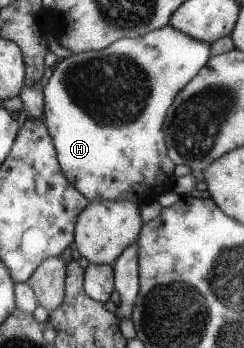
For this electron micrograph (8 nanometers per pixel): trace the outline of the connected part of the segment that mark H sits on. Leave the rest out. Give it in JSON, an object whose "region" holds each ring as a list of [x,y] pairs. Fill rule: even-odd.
{"region":[[[170,24],[162,26],[160,29],[152,30],[135,38],[123,37],[117,42],[113,42],[105,49],[98,51],[85,51],[82,53],[70,54],[67,58],[62,58],[55,64],[51,71],[47,84],[42,88],[43,122],[46,124],[50,137],[54,141],[54,149],[57,151],[57,159],[62,173],[70,181],[71,186],[75,187],[89,201],[116,201],[126,200],[136,203],[138,206],[157,201],[157,196],[165,190],[170,190],[169,184],[173,182],[173,163],[166,155],[166,141],[163,122],[167,109],[174,101],[174,96],[202,69],[202,66],[210,60],[209,45],[191,38],[189,35],[179,32]]]}

